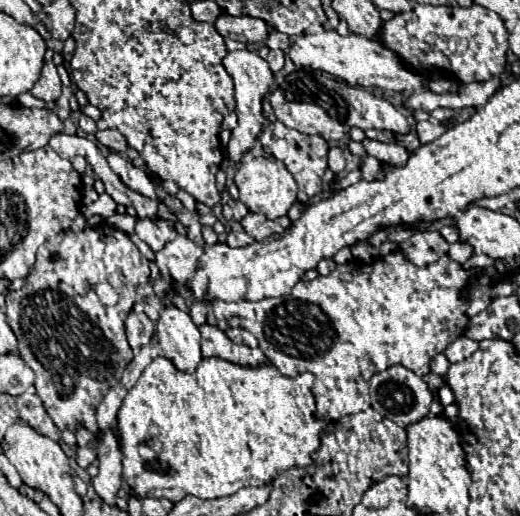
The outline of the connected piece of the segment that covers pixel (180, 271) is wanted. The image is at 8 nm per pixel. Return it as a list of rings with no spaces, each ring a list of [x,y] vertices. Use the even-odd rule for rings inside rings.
[[[177,234],[159,252],[155,252],[155,264],[159,266],[161,276],[167,282],[181,282],[181,284],[191,282],[193,300],[201,300],[205,296],[205,282],[201,284],[195,278],[197,258],[201,256],[201,252],[203,248],[199,248],[185,234]]]

